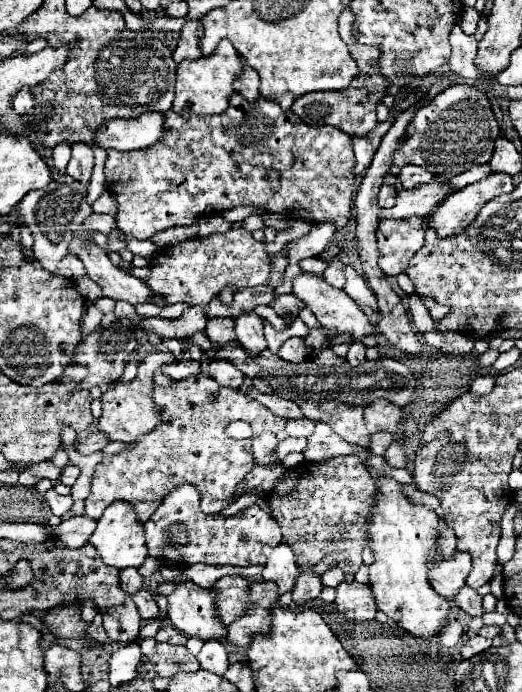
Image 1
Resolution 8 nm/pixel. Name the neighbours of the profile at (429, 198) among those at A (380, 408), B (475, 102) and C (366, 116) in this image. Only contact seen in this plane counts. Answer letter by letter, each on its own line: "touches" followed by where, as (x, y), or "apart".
A: apart
B: touches (441, 176)
C: apart

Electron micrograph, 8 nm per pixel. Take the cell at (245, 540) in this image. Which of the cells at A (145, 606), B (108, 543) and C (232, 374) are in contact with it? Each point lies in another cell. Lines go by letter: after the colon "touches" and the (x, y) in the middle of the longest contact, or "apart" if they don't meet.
A: apart
B: touches (145, 540)
C: apart

